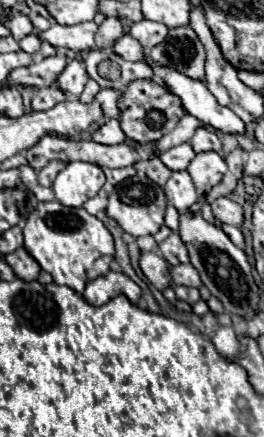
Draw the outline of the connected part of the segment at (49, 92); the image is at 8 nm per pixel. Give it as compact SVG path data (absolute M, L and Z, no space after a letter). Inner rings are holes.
M56 86L40 88L32 96L32 110L50 110L52 106L56 106L62 100L66 100L66 94L62 90L58 90Z

